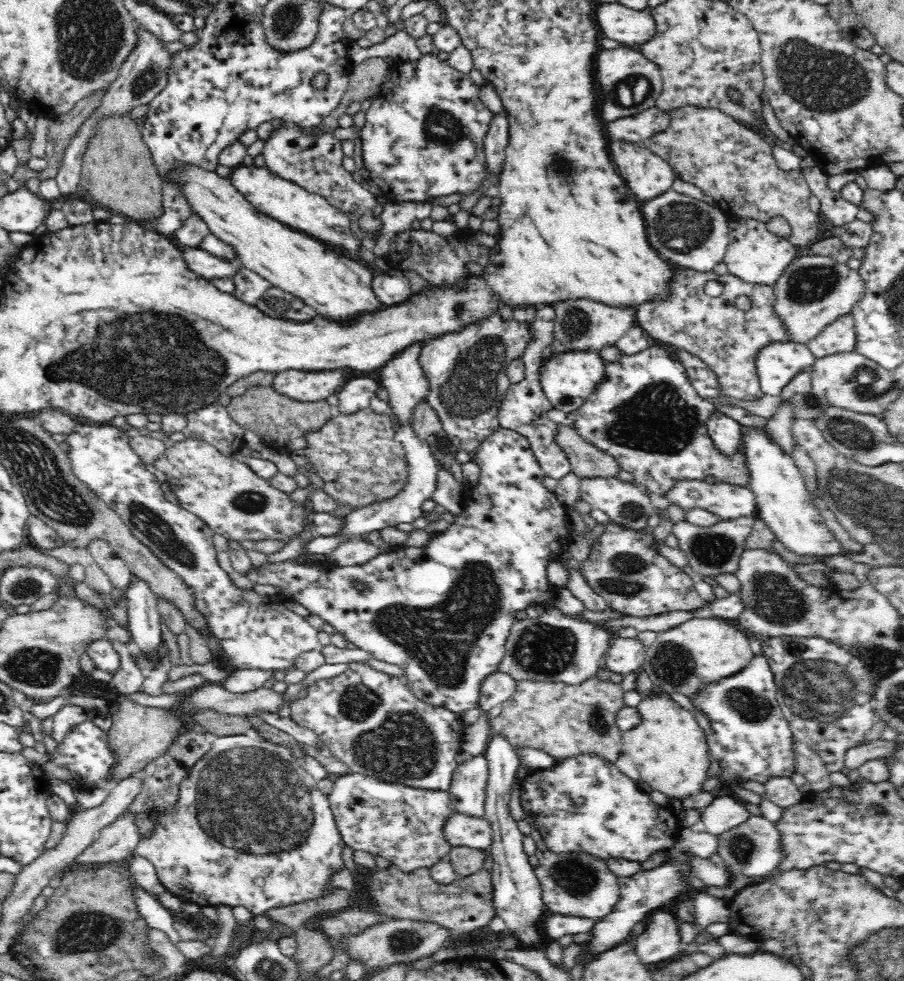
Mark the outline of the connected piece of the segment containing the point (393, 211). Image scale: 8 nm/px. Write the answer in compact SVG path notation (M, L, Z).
M388 200L388 203L383 206L380 220L384 226L384 234L380 240L377 240L372 250L376 256L385 256L388 253L390 238L394 238L397 232L409 229L414 220L423 220L432 212L432 204L426 201L392 202Z

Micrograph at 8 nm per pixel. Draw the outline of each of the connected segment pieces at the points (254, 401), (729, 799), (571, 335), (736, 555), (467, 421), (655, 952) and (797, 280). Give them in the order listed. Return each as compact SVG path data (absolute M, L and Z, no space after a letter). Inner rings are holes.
M249 386L241 395L233 396L227 405L229 415L244 429L252 430L264 447L292 455L308 446L308 436L324 426L333 416L326 399L298 401L271 386Z
M731 795L715 798L701 810L701 820L706 832L716 836L744 824L750 816L753 814L748 811L746 803Z
M589 298L566 299L556 302L555 328L553 336L562 342L566 350L597 351L612 346L632 326L636 324L637 307L634 305L610 306Z
M755 516L738 517L721 520L708 527L697 526L688 520L680 520L673 524L672 534L678 539L679 549L686 554L692 570L702 577L716 579L721 575L737 574L740 568L740 558L747 550L747 541L751 536L755 520Z
M526 305L525 308L528 309L529 319L526 322L520 322L513 317L506 320L502 314L494 311L491 315L481 318L482 320L464 326L460 331L441 334L426 341L418 358L430 381L430 394L427 394L426 401L440 417L446 432L461 440L461 449L470 456L472 461L475 460L480 443L499 425L497 412L511 385L505 366L513 360L520 359L527 346L535 340L532 322L536 306Z
M656 910L649 917L644 932L634 944L635 953L642 964L658 964L680 954L683 943L676 921L674 914L664 910Z
M806 255L796 258L773 285L776 293L776 313L790 331L790 341L807 344L824 327L840 316L851 314L866 294L866 283L857 270L832 257Z

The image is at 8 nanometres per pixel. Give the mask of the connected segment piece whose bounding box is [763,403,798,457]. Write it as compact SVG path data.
M782 404L778 412L767 419L766 425L763 426L763 432L769 438L770 442L780 447L780 450L792 457L794 446L797 442L791 431L792 419L796 417L791 404Z

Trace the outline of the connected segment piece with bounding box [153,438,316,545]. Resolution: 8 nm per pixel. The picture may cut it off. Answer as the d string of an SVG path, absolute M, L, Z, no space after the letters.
M195 438L171 442L164 456L160 456L153 466L162 479L168 483L170 490L176 494L179 504L185 510L200 517L214 534L220 534L228 540L234 542L276 540L286 545L296 536L300 536L304 530L308 532L315 530L313 516L316 513L312 508L306 508L304 503L296 502L291 493L281 491L268 479L256 474L246 461L240 460L237 455L221 453L215 446L212 446L212 443Z

